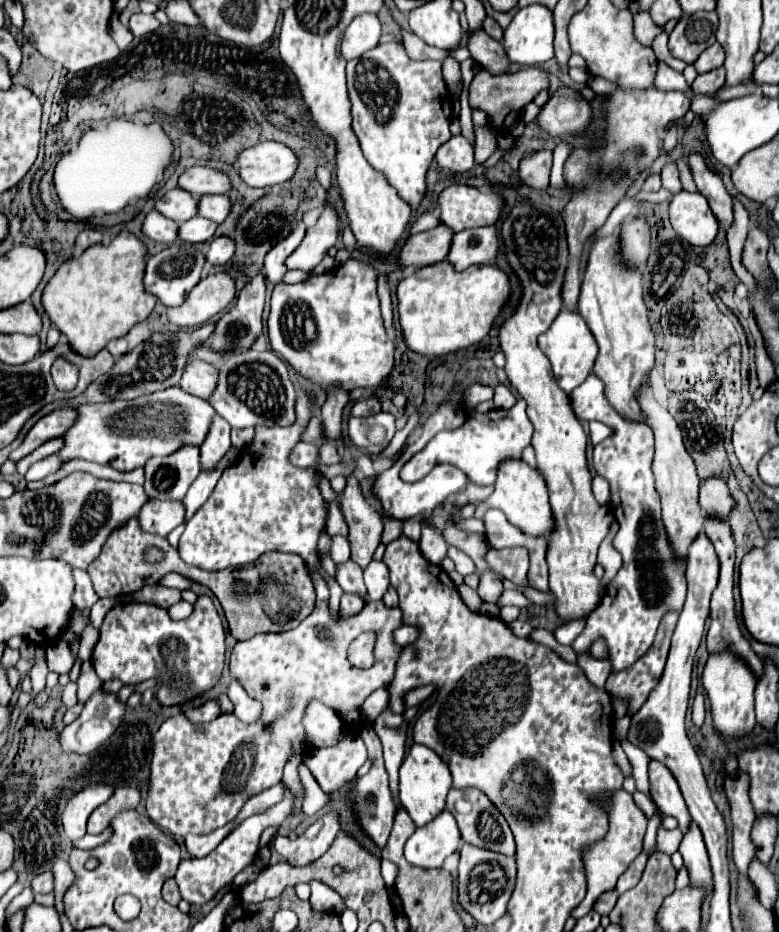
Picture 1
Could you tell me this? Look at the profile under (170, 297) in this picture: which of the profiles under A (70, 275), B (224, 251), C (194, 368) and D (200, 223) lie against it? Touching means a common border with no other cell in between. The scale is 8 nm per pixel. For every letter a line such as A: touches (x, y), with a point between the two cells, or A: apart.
A: touches (143, 283)
B: touches (205, 257)
C: apart
D: touches (185, 243)

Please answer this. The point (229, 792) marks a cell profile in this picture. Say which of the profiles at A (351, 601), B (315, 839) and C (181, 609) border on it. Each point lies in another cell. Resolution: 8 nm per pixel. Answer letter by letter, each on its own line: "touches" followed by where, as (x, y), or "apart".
A: touches (354, 612)
B: apart
C: apart

